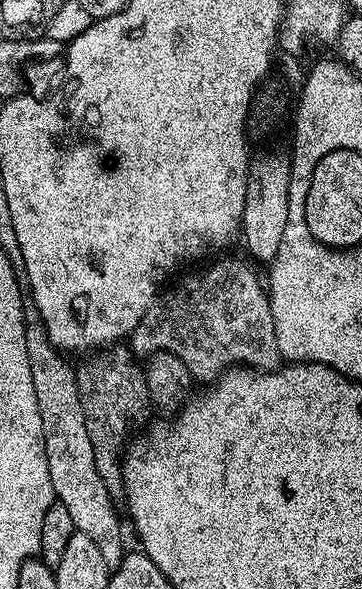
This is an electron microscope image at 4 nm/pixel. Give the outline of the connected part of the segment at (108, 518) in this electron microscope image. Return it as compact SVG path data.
M32 304L25 306L25 335L27 336L27 360L31 360L31 384L35 388L35 400L39 400L39 416L43 416L43 436L45 437L45 451L47 452L47 472L51 472L51 484L53 485L53 492L56 501L62 502L67 507L67 512L73 521L74 531L88 538L96 544L99 552L103 555L103 564L107 564L110 572L117 569L117 565L125 559L127 547L125 547L125 538L121 535L121 522L117 519L117 510L115 507L115 500L107 492L107 488L103 484L103 480L99 476L99 468L95 468L95 452L91 452L91 436L87 436L87 424L83 420L83 404L79 404L79 384L77 383L77 371L71 365L69 367L70 359L66 357L62 351L57 349L57 345L49 338L47 328L43 324L41 314Z

